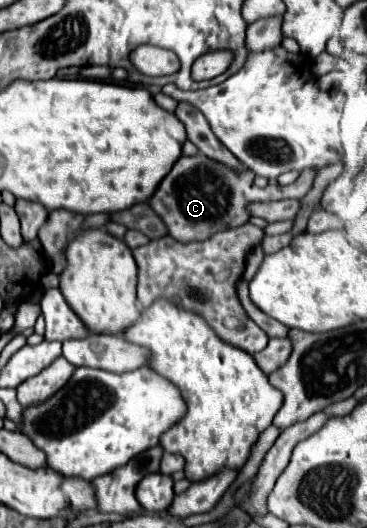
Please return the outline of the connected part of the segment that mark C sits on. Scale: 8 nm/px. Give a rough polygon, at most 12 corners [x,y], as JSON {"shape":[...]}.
{"shape":[[204,154],[182,156],[148,200],[178,242],[242,226],[254,200],[302,198],[290,186],[254,186]]}

